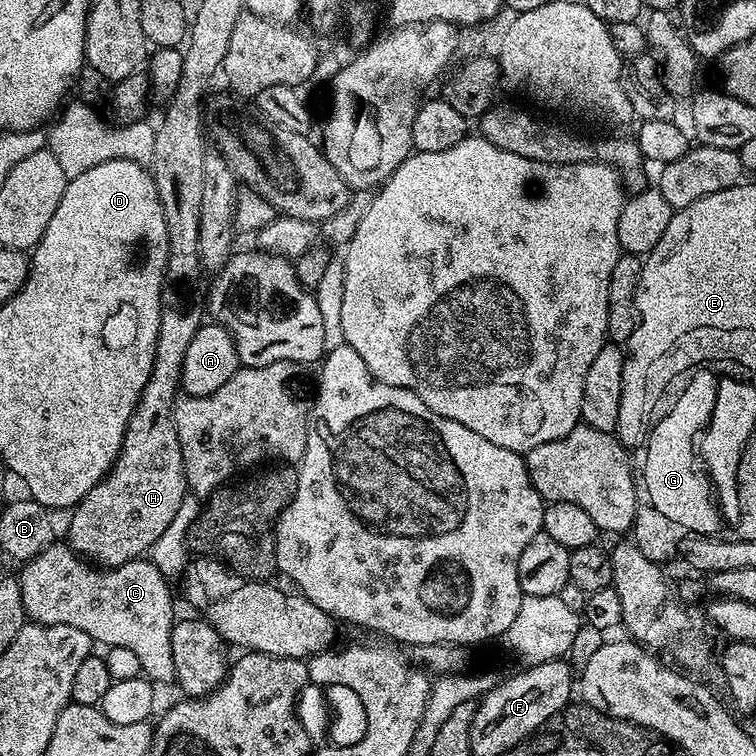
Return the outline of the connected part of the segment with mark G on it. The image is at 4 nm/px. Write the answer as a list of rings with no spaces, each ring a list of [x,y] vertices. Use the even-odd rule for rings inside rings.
[[[699,372],[699,376],[688,386],[683,399],[676,405],[675,411],[671,415],[664,412],[653,423],[643,449],[642,488],[648,491],[648,503],[653,504],[658,514],[670,522],[678,522],[685,533],[697,536],[715,536],[721,531],[719,528],[722,525],[720,506],[716,502],[716,493],[712,491],[712,482],[698,459],[698,441],[712,417],[715,388],[716,382],[712,376]]]

